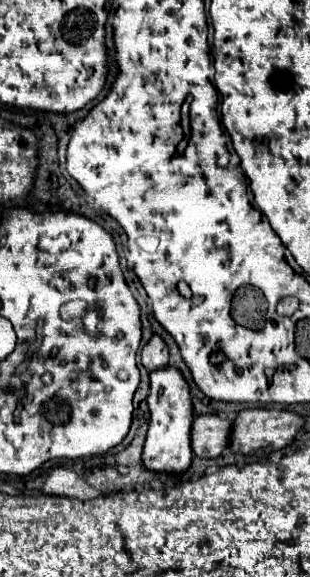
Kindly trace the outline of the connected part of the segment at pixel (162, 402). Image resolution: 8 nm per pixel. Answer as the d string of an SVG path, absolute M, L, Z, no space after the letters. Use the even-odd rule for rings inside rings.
M164 367L150 373L150 427L142 451L142 465L154 473L184 473L192 463L190 425L194 421L190 389L176 367Z

